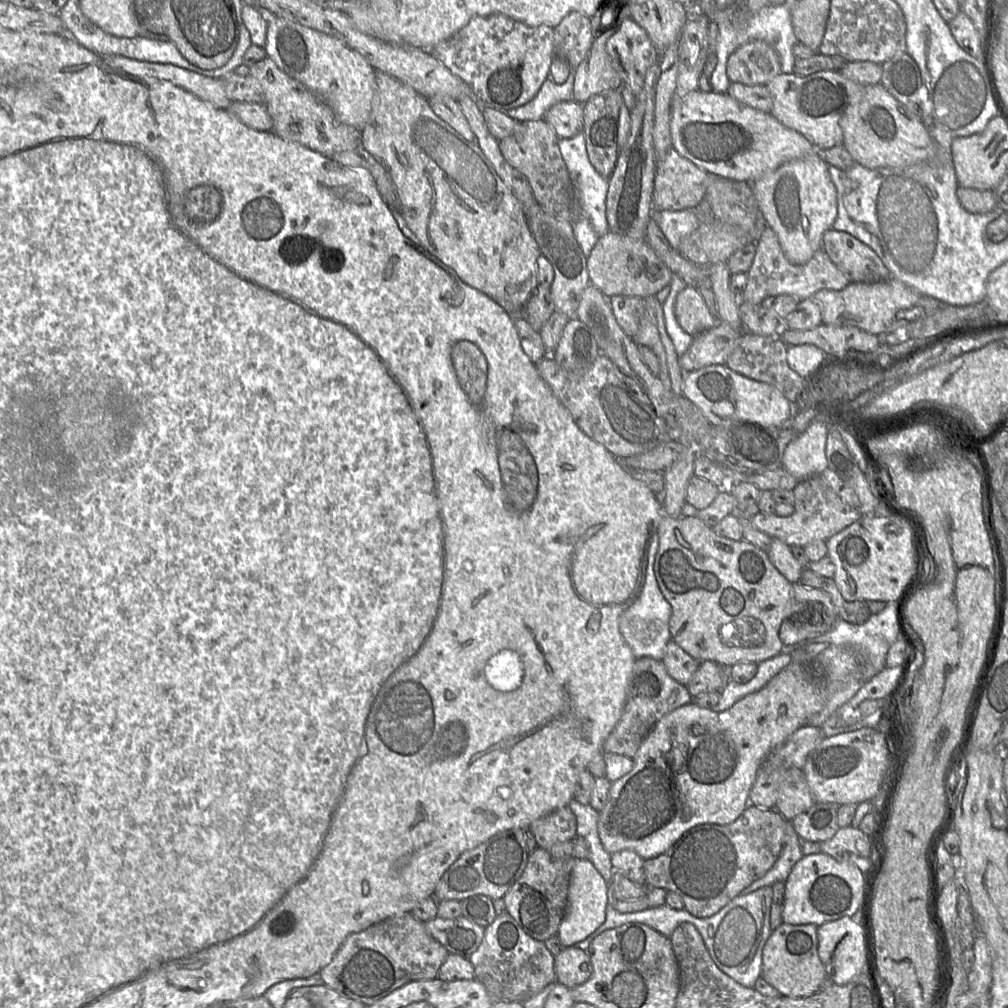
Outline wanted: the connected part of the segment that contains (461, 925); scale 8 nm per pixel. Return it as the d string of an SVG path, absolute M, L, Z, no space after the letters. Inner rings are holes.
M463 916L452 919L435 917L424 922L426 931L439 942L449 954L469 959L483 941L485 928Z

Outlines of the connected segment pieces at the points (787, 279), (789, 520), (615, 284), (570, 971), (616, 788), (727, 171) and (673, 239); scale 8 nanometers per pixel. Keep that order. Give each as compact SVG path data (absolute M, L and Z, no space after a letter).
M767 226L755 244L756 253L753 264L747 272L747 283L741 294L741 301L750 304L761 304L770 296L790 295L801 301L811 298L816 292L828 290L843 290L851 281L820 249L814 256L802 265L792 264L784 255L775 232Z
M821 475L799 481L793 493L795 510L792 515L780 517L775 513L763 514L759 512L750 519L756 529L771 538L778 538L790 547L805 547L817 540L827 541L863 517L861 510L844 502Z
M612 231L598 238L587 257L587 269L590 284L608 297L623 295L646 298L656 295L670 284L673 275L644 240L634 240Z
M575 946L564 947L554 956L556 982L574 988L586 982L592 974L592 965L587 951Z
M830 645L814 658L804 661L791 661L769 683L757 692L746 695L731 708L722 712L701 708L693 701L663 716L651 729L632 758L632 770L620 779L611 782L605 806L598 812L598 833L601 843L610 854L632 850L643 860L656 858L672 847L687 831L702 824L727 825L734 822L749 805L749 793L755 782L756 774L764 759L781 746L797 729L809 724L809 720L819 713L830 697L845 687L851 680L861 679L861 659L850 649Z
M694 90L680 101L672 100L670 121L672 148L709 175L716 175L739 182L753 182L775 171L781 165L820 153L802 134L782 125L770 113L744 105L727 93Z
M692 208L678 211L661 211L651 214L654 220L673 249L678 249L682 239L699 226L700 222Z

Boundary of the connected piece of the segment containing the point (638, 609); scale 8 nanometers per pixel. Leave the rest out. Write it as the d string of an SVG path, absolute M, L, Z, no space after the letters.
M658 534L652 536L648 553L648 564L639 592L633 603L622 613L619 629L625 641L630 646L634 657L650 657L662 661L667 643L672 639L669 620L672 615L672 606L661 592L654 571L654 562L659 549Z

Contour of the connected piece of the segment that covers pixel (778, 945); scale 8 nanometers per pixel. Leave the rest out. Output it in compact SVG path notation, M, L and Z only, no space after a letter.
M781 924L772 930L762 952L762 976L781 995L791 998L811 996L823 987L827 974L818 954L817 925Z

